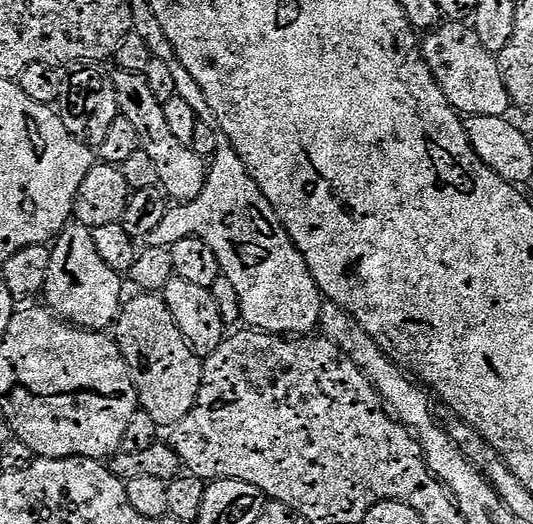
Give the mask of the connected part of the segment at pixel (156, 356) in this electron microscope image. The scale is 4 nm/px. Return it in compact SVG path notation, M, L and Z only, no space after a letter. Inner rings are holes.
M137 293L134 299L126 298L117 317L116 331L115 342L129 365L129 375L137 390L140 410L149 414L151 422L158 423L164 429L172 429L197 404L202 360L190 347L183 333L179 333L169 306L160 294Z

